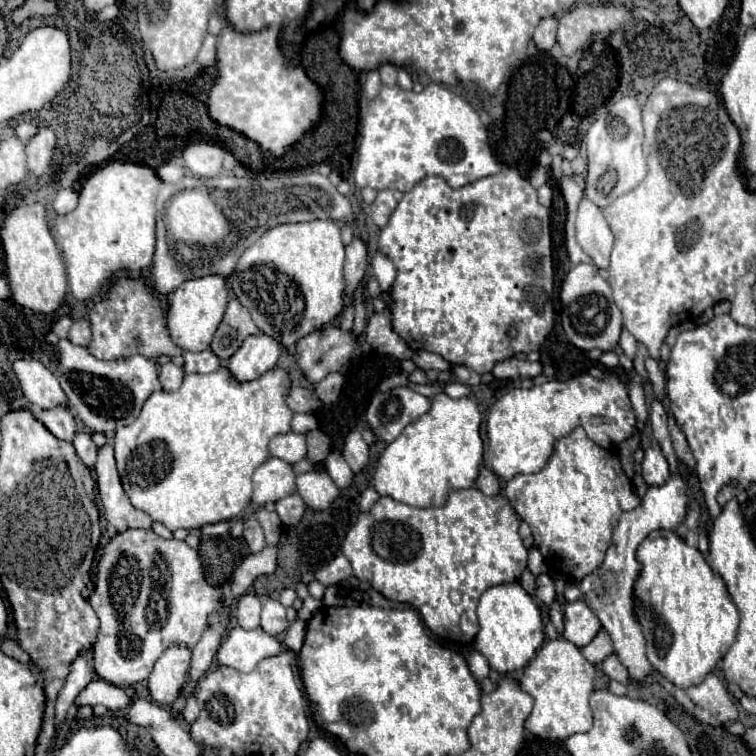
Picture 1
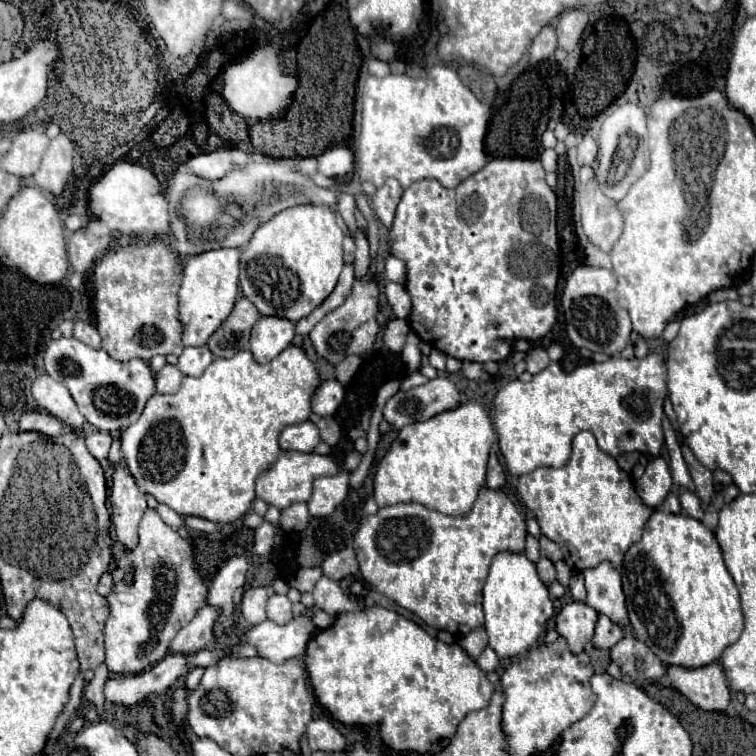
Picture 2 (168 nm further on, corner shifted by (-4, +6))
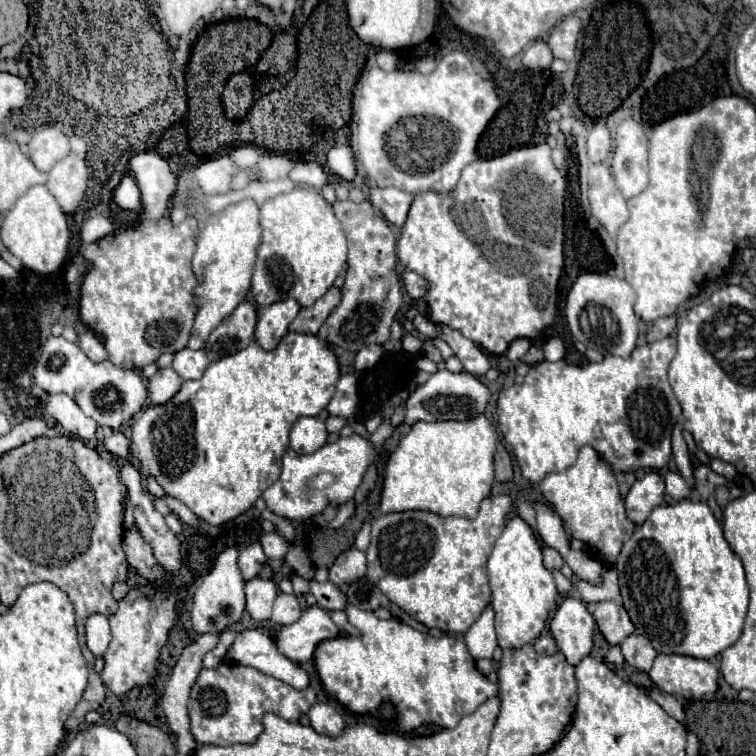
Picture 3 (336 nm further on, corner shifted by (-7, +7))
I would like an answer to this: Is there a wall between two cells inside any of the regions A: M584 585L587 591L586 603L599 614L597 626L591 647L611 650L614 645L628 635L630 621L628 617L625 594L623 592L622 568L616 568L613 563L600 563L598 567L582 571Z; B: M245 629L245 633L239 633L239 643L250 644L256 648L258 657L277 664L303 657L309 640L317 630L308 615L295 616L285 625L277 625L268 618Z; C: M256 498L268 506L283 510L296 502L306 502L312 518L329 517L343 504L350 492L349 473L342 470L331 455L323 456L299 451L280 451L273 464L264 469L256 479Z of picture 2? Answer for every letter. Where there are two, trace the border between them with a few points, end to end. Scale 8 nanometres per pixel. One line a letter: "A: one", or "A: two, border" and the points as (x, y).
A: two, border (599, 614), (605, 614), (615, 623), (627, 629)
B: one
C: two, border (340, 468), (335, 474), (318, 476), (312, 482), (307, 502)

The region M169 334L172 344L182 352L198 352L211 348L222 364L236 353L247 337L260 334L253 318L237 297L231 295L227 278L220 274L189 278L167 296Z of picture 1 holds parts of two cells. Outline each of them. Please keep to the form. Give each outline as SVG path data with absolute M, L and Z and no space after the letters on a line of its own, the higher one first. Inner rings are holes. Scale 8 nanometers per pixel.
M206 274L205 277L182 281L181 285L178 285L177 289L167 296L168 313L166 316L172 344L182 349L182 352L209 349L211 340L224 318L230 296L228 280L220 274Z
M231 295L224 318L211 340L211 351L219 357L222 364L226 364L226 361L236 353L243 341L253 334L260 334L260 329L254 324L246 307L241 305L237 297Z

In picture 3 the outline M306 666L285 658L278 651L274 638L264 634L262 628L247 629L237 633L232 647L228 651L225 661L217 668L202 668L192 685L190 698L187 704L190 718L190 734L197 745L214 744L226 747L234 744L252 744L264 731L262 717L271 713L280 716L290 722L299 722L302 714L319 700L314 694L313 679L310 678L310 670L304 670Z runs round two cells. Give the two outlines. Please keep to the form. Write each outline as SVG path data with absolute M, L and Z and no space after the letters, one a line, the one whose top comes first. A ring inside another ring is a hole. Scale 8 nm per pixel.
M260 627L237 633L225 661L256 668L294 690L307 690L313 684L310 670L306 671L306 666L285 658L278 651L274 638L264 634Z
M223 661L217 668L202 668L192 685L190 698L187 704L188 716L190 718L190 734L194 737L197 745L214 744L226 747L234 744L252 744L264 731L262 717L264 714L271 713L280 716L290 722L299 722L302 714L307 713L309 708L319 700L319 696L314 694L314 686L307 690L294 690L281 680L263 674L260 670L250 666L241 666L235 662Z

